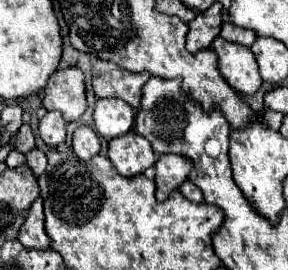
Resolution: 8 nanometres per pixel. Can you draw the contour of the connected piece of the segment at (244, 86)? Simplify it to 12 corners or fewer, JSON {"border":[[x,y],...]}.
{"border":[[212,42],[218,72],[238,94],[262,86],[250,48]]}

